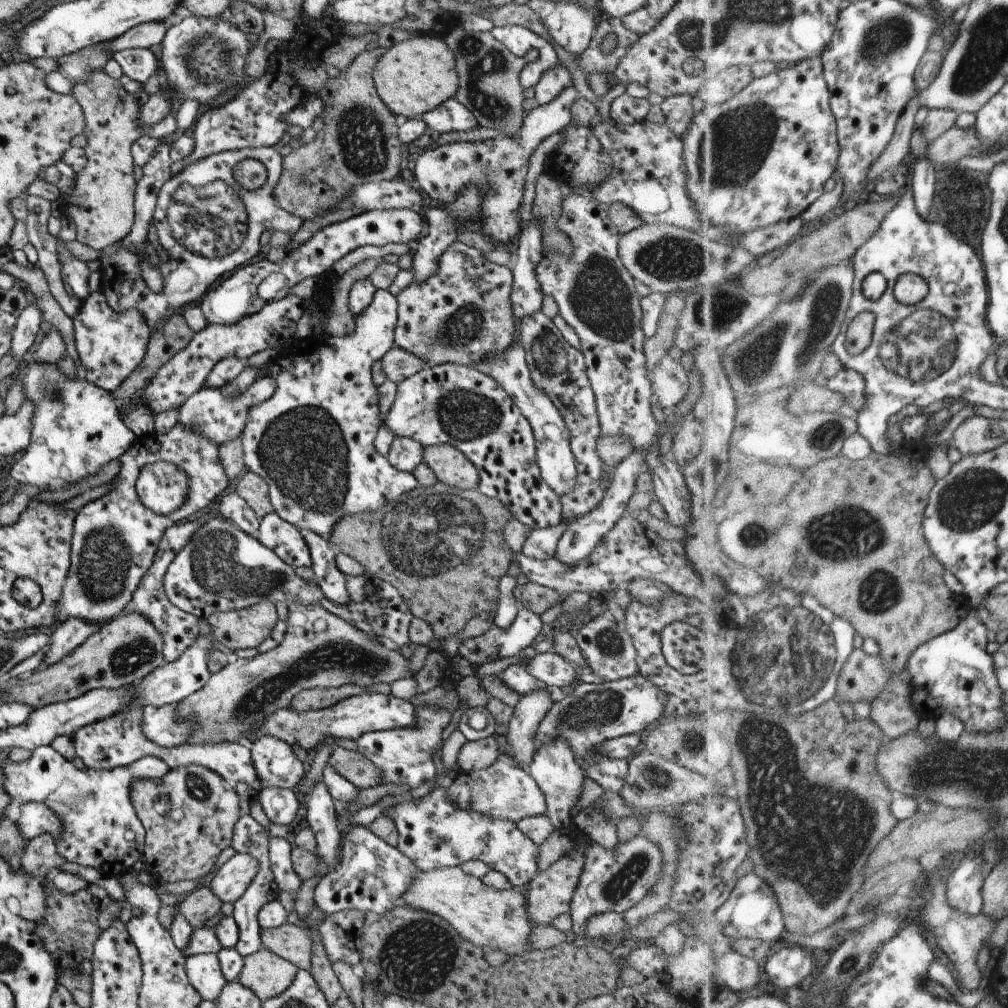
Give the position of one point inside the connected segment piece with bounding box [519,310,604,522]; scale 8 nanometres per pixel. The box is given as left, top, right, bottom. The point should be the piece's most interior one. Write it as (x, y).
(558, 369)

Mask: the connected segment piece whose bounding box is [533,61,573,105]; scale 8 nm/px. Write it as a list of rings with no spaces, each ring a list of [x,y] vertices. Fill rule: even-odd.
[[[559,61],[552,68],[547,68],[533,87],[536,100],[545,105],[554,100],[563,90],[572,86],[570,70]]]

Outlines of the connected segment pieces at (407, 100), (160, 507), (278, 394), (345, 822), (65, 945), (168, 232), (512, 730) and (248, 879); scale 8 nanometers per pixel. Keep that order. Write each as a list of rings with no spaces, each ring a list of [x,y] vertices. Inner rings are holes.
[[[417,34],[387,49],[374,67],[373,81],[381,101],[395,115],[420,118],[457,93],[459,74],[456,63],[456,56],[444,42],[443,35]]]
[[[167,458],[143,466],[135,489],[143,504],[151,505],[154,512],[166,516],[187,501],[189,478]]]
[[[377,289],[372,302],[362,312],[359,312],[359,315],[355,316],[355,331],[351,335],[333,337],[326,332],[317,335],[310,334],[304,340],[293,340],[288,346],[284,346],[276,359],[268,363],[268,368],[276,379],[277,389],[268,400],[249,408],[248,420],[241,434],[243,459],[247,470],[260,475],[268,485],[274,512],[292,526],[299,529],[308,529],[316,534],[329,535],[336,522],[343,516],[361,513],[362,511],[375,511],[388,504],[388,501],[396,500],[396,497],[402,496],[404,493],[410,493],[420,486],[413,473],[396,470],[387,457],[382,456],[375,447],[375,436],[383,423],[383,418],[379,409],[378,387],[372,381],[371,368],[376,360],[380,360],[395,345],[394,329],[396,323],[397,298],[390,294],[388,290]]]
[[[336,802],[338,824],[341,830],[346,829],[341,846],[342,858],[336,870],[330,870],[315,884],[313,895],[316,908],[326,916],[338,911],[356,909],[376,914],[386,914],[390,909],[398,906],[401,894],[415,879],[417,869],[412,861],[400,852],[398,847],[390,846],[378,838],[369,828],[350,823],[351,814],[343,802]]]
[[[51,877],[45,883],[44,896],[46,897],[47,914],[36,929],[37,935],[40,935],[47,951],[51,952],[59,976],[65,970],[80,971],[82,962],[86,958],[93,958],[93,946],[101,935],[102,930],[97,923],[99,910],[92,901],[88,888],[68,894],[56,889]]]
[[[273,147],[224,151],[200,159],[198,162],[194,162],[192,165],[187,166],[184,170],[180,170],[180,172],[170,177],[170,180],[164,183],[164,186],[162,186],[158,193],[157,205],[153,214],[153,224],[156,226],[160,246],[166,250],[167,260],[160,260],[159,257],[156,257],[156,252],[149,241],[147,241],[147,246],[145,247],[145,253],[149,256],[149,261],[160,269],[161,275],[163,276],[162,290],[159,293],[150,291],[140,276],[140,256],[136,256],[134,252],[122,248],[119,242],[114,242],[112,246],[106,246],[99,256],[101,262],[101,287],[99,290],[106,295],[108,304],[114,309],[114,312],[120,313],[121,311],[130,309],[139,310],[146,319],[148,326],[151,329],[155,329],[164,323],[170,314],[174,314],[176,308],[182,308],[184,304],[190,304],[190,302],[200,300],[200,296],[202,296],[203,292],[208,290],[210,286],[214,286],[214,282],[218,282],[224,272],[234,272],[234,270],[242,266],[242,264],[246,264],[250,258],[256,256],[256,254],[260,252],[260,236],[262,236],[262,232],[269,230],[295,234],[302,225],[302,220],[286,212],[283,208],[280,208],[273,195],[273,190],[276,188],[281,175],[283,157],[284,152],[278,152],[278,150],[275,150]],[[246,159],[256,159],[266,167],[266,182],[264,186],[258,190],[247,191],[243,189],[233,177],[234,166],[236,166],[238,162]],[[188,184],[195,187],[195,193],[199,200],[196,202],[197,204],[191,204],[192,210],[193,207],[195,208],[195,214],[188,214],[189,216],[186,218],[186,221],[191,222],[193,226],[198,224],[206,226],[205,231],[204,229],[200,229],[198,231],[199,233],[200,231],[202,233],[210,232],[203,233],[208,235],[208,237],[206,237],[207,241],[203,241],[203,243],[198,246],[198,248],[200,247],[200,249],[197,250],[199,252],[195,252],[195,254],[184,246],[187,236],[185,230],[182,228],[183,233],[172,233],[172,229],[170,229],[170,225],[168,225],[166,219],[166,210],[170,208],[174,201],[185,200],[188,194],[188,190],[186,190]]]
[[[548,686],[533,690],[522,695],[513,708],[506,736],[510,746],[508,754],[522,768],[528,768],[533,761],[533,754],[536,752],[535,732],[543,716],[553,705],[554,691],[558,693]]]
[[[236,853],[208,878],[210,888],[222,902],[235,903],[255,879],[259,860],[248,853]]]

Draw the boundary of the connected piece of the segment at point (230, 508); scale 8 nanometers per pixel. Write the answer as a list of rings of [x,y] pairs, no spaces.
[[[237,493],[224,496],[218,504],[218,511],[246,534],[256,535],[260,519]]]

